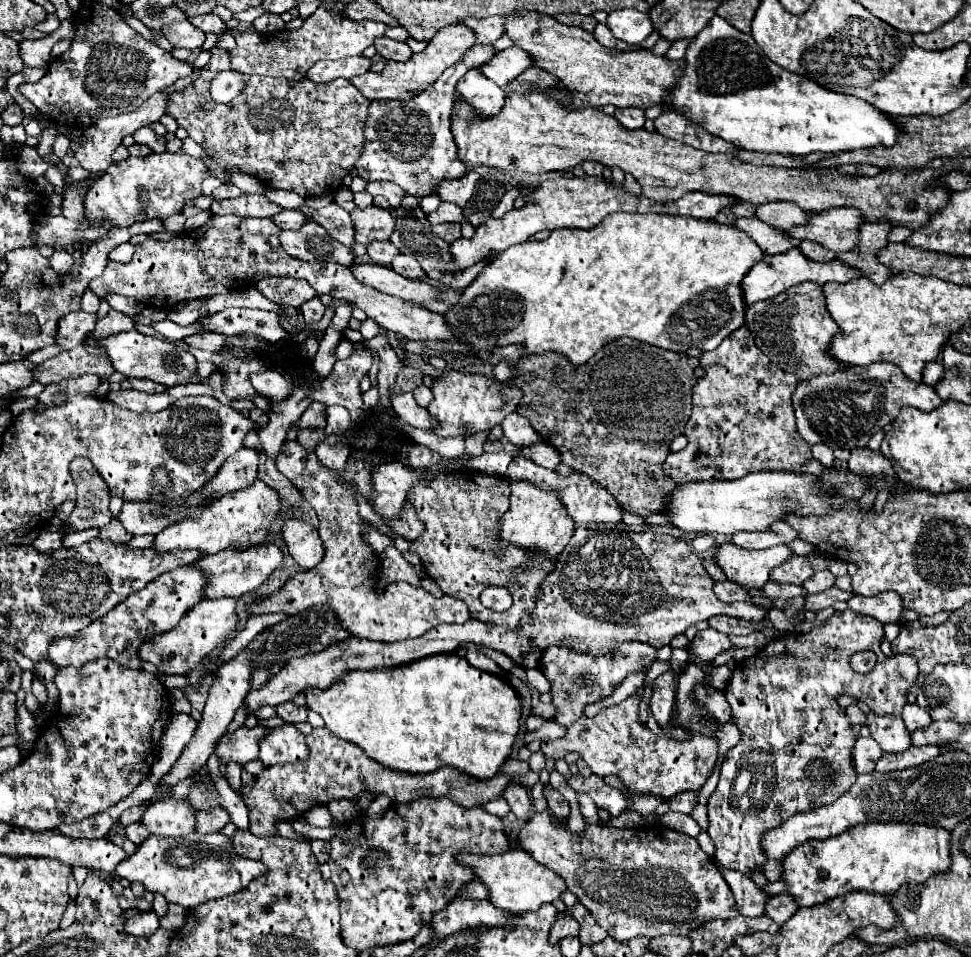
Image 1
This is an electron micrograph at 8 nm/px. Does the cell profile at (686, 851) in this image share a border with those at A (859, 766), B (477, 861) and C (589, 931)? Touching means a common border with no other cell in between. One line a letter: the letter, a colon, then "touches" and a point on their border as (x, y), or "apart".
A: apart
B: touches (544, 866)
C: touches (602, 929)

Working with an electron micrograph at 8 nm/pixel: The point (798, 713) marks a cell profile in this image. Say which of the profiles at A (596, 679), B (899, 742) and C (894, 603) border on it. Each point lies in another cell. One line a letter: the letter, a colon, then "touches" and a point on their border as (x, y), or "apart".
A: apart
B: touches (885, 714)
C: touches (866, 615)

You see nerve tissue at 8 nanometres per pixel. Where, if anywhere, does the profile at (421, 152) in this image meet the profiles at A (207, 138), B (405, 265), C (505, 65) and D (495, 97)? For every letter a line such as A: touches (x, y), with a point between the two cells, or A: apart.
A: touches (364, 134)
B: apart
C: touches (487, 59)
D: touches (461, 78)

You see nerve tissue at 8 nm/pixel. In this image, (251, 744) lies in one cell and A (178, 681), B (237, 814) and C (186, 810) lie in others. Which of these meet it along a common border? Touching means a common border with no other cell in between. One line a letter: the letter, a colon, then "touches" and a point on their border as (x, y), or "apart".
A: apart
B: touches (217, 758)
C: apart

